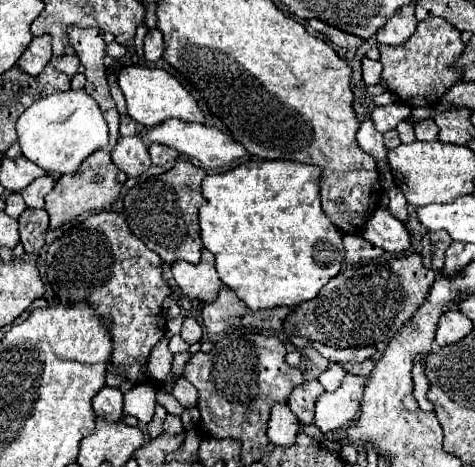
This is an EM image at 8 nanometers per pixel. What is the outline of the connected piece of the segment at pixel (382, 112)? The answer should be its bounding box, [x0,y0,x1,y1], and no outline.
[371,102,411,132]

